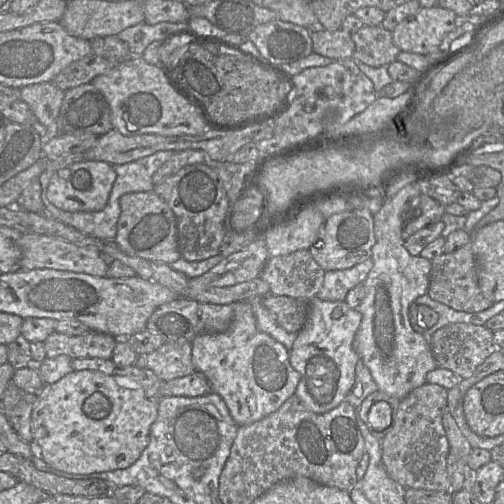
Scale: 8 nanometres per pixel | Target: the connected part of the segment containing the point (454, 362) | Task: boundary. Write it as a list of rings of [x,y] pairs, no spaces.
[[[452,323],[438,329],[431,337],[430,347],[438,367],[451,370],[462,379],[469,378],[498,349],[492,330],[470,323]]]

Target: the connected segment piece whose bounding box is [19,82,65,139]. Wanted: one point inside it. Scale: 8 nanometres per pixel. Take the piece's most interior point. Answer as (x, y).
(44, 99)

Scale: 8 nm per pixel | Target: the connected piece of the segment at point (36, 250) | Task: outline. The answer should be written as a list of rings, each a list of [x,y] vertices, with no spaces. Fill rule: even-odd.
[[[23,234],[19,240],[22,250],[21,270],[53,269],[85,273],[95,277],[105,277],[108,265],[101,258],[96,246],[80,247],[58,237],[39,234]]]

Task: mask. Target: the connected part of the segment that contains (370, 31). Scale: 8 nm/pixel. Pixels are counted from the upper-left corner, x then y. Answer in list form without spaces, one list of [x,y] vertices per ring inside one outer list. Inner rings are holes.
[[[364,25],[351,33],[355,45],[353,60],[378,68],[388,66],[396,60],[401,50],[392,40],[392,32],[380,26]]]

